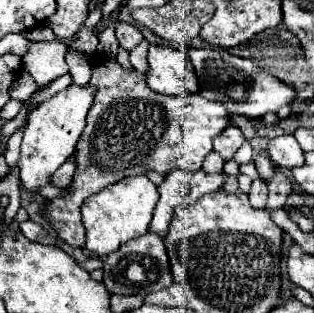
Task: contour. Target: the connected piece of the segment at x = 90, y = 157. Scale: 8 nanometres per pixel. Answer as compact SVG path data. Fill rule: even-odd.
M100 60L92 66L92 80L98 86L94 104L86 118L86 128L78 140L76 172L72 182L64 188L66 194L50 198L42 210L46 222L56 230L66 244L80 248L86 242L86 228L82 224L82 202L128 176L156 170L166 174L170 168L184 168L196 172L202 160L212 152L212 140L228 126L226 108L200 94L194 96L162 96L146 86L146 80L136 70L124 72L118 62Z

